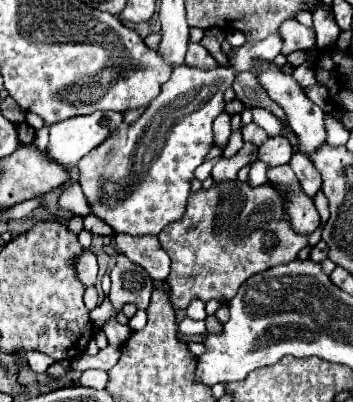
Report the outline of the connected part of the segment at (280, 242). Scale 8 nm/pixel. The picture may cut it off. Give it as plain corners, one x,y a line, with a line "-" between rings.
222,181
214,183
210,189
200,189
196,193
190,193
186,211
182,219
170,223
164,227
158,235
162,247
172,259
170,275
166,277
166,283
170,285
170,299
176,309
186,309
190,299
198,297
202,301
208,299
226,299
230,301
232,295
236,295
238,287
252,275
262,273
276,265
286,265
294,261
308,245
308,235
296,233
286,217
284,211
284,199
286,195
272,183
264,183
258,187
252,187
248,181

